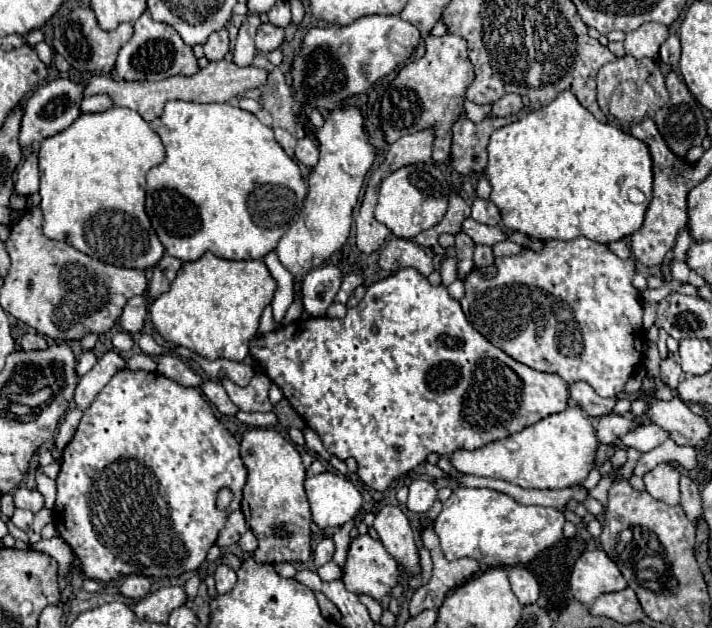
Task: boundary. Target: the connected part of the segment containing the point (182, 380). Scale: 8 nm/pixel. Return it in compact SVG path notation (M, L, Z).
M162 355L160 361L158 361L158 373L160 375L166 375L168 379L188 387L188 385L202 385L202 377L198 377L196 373L190 371L190 367L180 361L180 357L174 357L174 355Z

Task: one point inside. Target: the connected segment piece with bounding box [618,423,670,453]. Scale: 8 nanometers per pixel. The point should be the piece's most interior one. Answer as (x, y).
(649, 436)

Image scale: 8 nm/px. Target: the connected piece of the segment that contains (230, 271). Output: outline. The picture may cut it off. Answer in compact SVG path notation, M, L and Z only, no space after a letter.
M204 253L198 261L182 263L170 289L150 303L150 319L164 341L184 345L206 359L224 357L230 361L244 361L250 339L258 333L260 315L264 307L272 303L274 291L276 281L272 279L264 261L228 261L216 257L214 253Z

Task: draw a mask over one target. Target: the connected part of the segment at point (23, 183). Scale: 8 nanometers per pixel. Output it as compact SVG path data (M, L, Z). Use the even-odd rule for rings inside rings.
M34 149L30 153L30 157L18 169L18 181L14 185L14 193L16 195L38 193L38 183L40 183L40 175L38 175L38 151Z

